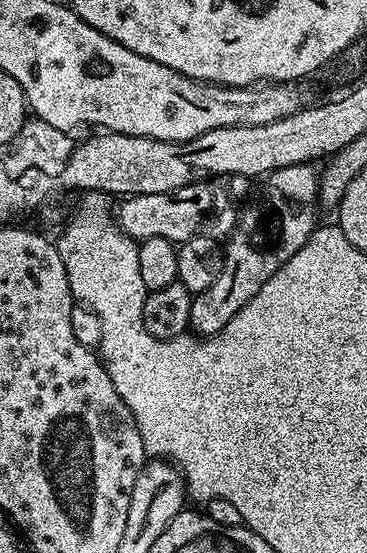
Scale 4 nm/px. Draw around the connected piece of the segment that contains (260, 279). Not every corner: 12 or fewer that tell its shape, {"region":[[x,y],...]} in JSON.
{"region":[[317,166],[241,204],[189,330],[215,335],[316,229]]}

